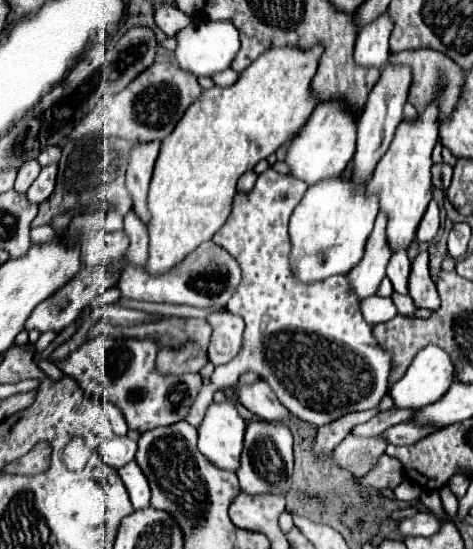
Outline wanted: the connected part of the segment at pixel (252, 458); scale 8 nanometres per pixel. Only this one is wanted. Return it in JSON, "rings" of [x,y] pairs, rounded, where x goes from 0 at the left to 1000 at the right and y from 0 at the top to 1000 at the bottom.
{"rings":[[[524,767],[516,789],[516,818],[507,829],[507,851],[499,854],[507,891],[529,902],[545,898],[584,898],[605,902],[617,891],[617,789],[596,770],[567,767]]]}

